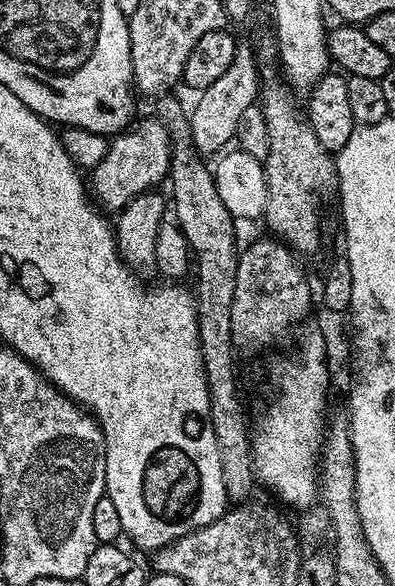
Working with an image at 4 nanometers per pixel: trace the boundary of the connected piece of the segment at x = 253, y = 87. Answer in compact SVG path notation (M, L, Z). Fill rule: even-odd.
M237 45L234 49L234 60L227 71L220 74L209 88L200 92L196 96L197 104L193 109L191 107L188 121L194 146L216 147L219 153L224 152L234 142L239 117L243 117L245 110L258 102L260 85L261 76L254 48Z

